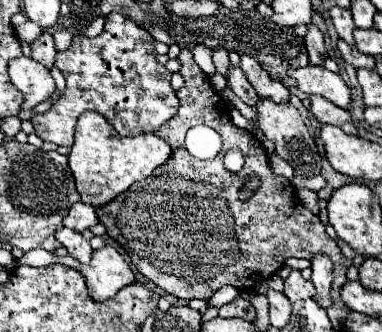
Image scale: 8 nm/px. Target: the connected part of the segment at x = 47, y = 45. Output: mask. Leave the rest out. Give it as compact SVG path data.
M43 30L41 36L31 44L31 56L41 62L43 66L47 68L53 68L53 62L55 62L55 46L53 46L53 38L51 38L51 32L49 30Z

